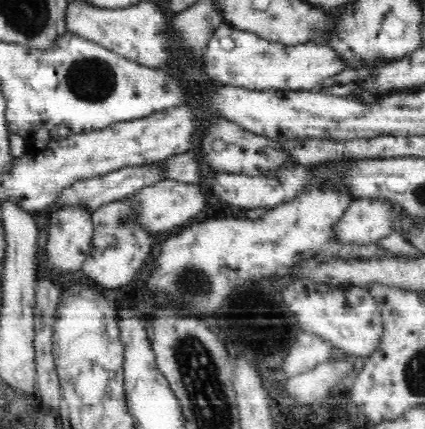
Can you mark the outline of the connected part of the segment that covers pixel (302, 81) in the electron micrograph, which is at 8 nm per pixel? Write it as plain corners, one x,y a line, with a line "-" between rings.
222,24
215,28
206,47
206,76
224,85
244,86
258,91
312,91
316,86
340,74
343,63
329,46
306,42
296,46
271,43
253,32
239,31

